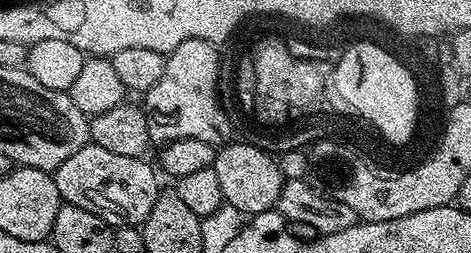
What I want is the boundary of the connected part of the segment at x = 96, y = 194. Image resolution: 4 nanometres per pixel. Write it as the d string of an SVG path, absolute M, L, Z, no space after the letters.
M90 142L75 150L67 162L55 169L52 177L64 203L99 214L99 218L114 230L135 228L144 224L147 214L151 214L159 191L154 165L147 161L139 156L126 158L124 154L114 154Z

